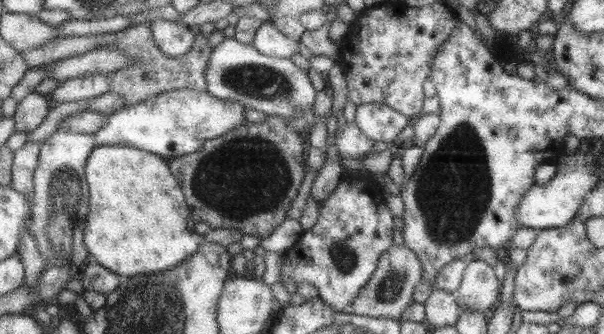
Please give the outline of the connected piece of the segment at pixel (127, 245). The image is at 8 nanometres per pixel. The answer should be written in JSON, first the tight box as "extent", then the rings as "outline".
{"extent":[85,146,243,277],"outline":[[[97,146],[88,160],[88,182],[93,192],[89,210],[89,224],[85,224],[85,242],[93,261],[105,266],[121,277],[144,277],[171,270],[185,262],[201,243],[216,237],[223,245],[239,242],[243,231],[220,228],[213,233],[199,236],[193,232],[191,210],[184,200],[183,190],[169,169],[167,159],[139,148],[125,146]]]}

